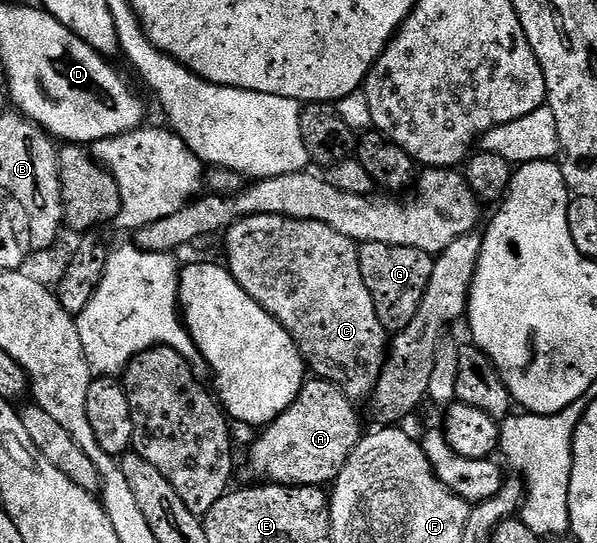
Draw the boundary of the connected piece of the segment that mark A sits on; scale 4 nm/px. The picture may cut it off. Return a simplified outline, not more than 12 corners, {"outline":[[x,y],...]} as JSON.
{"outline":[[319,379],[259,430],[256,479],[335,482],[362,436],[357,406]]}

